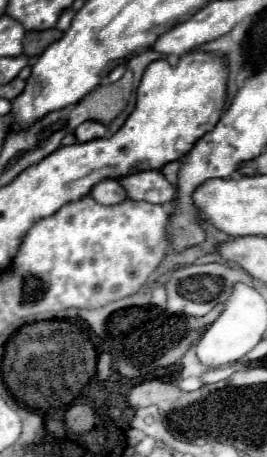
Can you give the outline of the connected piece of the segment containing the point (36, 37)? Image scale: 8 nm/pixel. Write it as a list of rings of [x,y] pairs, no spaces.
[[[46,29],[46,31],[28,31],[24,37],[24,55],[38,57],[48,45],[52,45],[56,39],[62,37],[62,31],[58,29]]]

